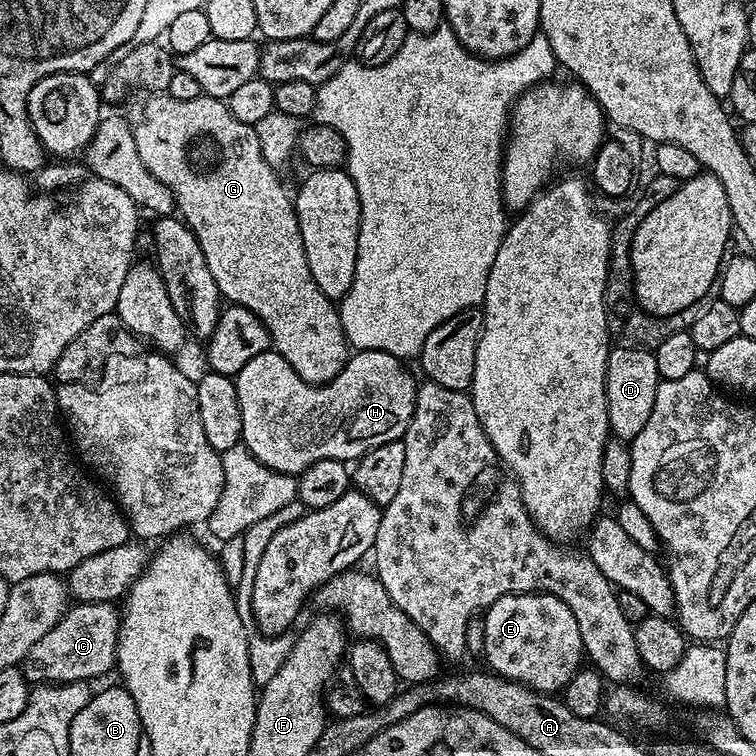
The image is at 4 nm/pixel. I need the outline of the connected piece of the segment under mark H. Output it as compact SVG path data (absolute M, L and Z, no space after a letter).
M275 350L257 354L254 358L250 358L250 362L246 362L246 366L242 366L242 370L238 370L238 374L234 378L236 389L238 390L238 410L242 410L242 434L240 435L240 439L244 447L250 450L250 454L254 454L254 458L258 458L258 462L270 466L276 472L284 472L288 476L301 474L320 459L355 462L361 456L365 456L370 450L374 450L374 446L382 446L386 442L394 442L401 439L404 432L410 426L410 418L414 414L418 380L415 380L408 373L408 367L409 365L405 361L400 360L394 354L386 354L382 350L356 350L349 355L340 373L330 382L326 382L325 384L307 384L305 380L298 378L298 374L294 374L294 366L290 366L290 362L286 362L286 358L279 356Z

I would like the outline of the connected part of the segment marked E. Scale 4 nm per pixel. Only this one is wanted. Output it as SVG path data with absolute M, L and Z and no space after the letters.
M519 592L513 596L498 598L483 613L485 622L485 650L483 659L488 659L487 667L497 676L525 684L535 692L560 694L566 685L576 677L582 666L586 653L582 646L582 634L574 614L570 614L570 606L557 596L547 596L544 592Z

